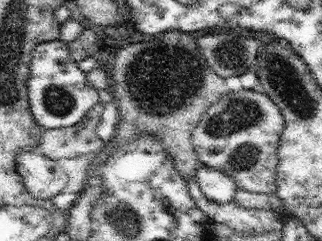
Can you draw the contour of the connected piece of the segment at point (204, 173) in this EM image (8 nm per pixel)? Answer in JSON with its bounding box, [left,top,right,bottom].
[194,164,238,204]

